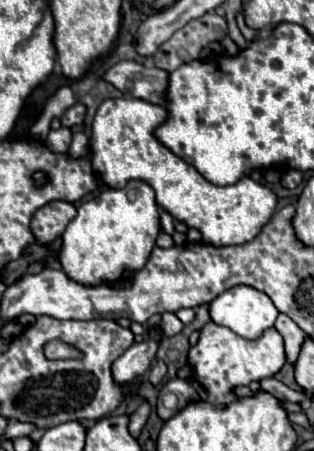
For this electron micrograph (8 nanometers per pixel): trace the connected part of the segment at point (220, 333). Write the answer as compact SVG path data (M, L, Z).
M209 322L201 328L197 344L189 348L187 364L191 366L193 376L201 384L201 388L213 398L213 402L221 404L225 400L225 394L231 392L235 386L249 386L251 382L271 378L283 368L285 364L283 338L275 328L269 328L261 338L245 340L231 332L229 328Z

